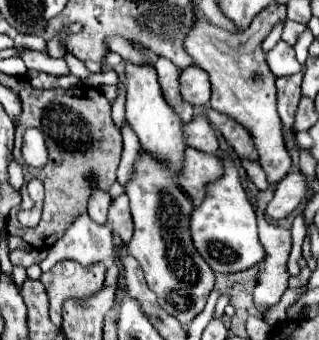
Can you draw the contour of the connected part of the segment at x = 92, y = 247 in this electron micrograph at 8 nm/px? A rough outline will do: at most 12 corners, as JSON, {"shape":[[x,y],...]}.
{"shape":[[80,214],[40,262],[92,266],[114,256],[112,232]]}

